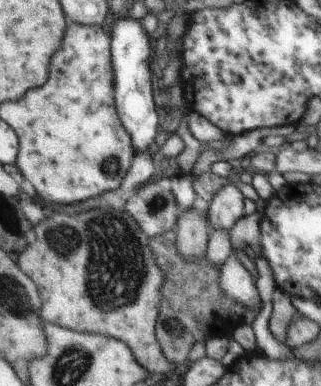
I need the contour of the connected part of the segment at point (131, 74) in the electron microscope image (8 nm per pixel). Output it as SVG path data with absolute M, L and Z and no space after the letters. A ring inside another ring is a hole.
M121 17L119 21L115 21L113 29L111 29L110 35L110 51L111 51L111 65L113 65L113 93L115 93L115 109L117 109L117 115L125 127L125 131L129 133L131 137L131 143L133 143L133 149L136 153L143 153L147 149L151 149L152 153L155 146L155 137L157 137L157 131L159 131L159 113L157 113L157 107L153 100L153 90L151 88L151 67L149 58L153 52L151 35L143 30L139 20L133 20L126 17Z

